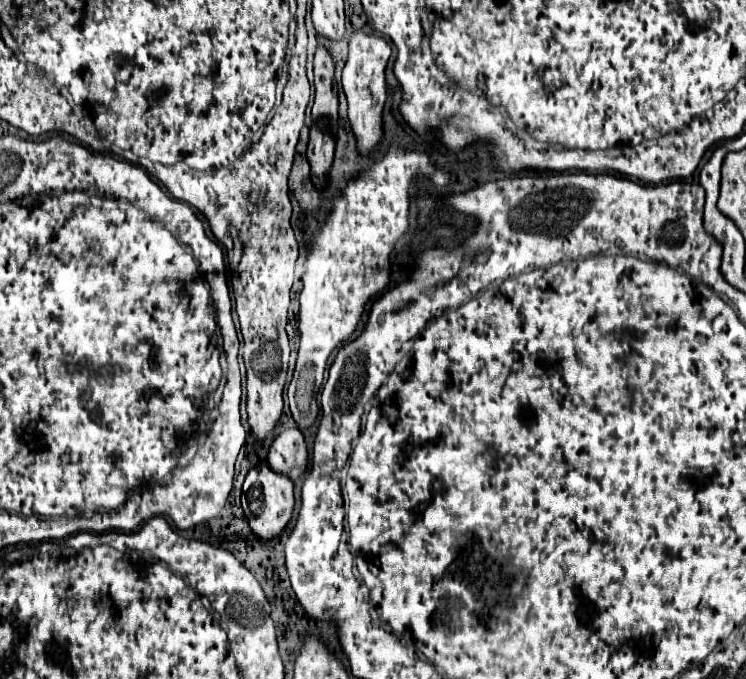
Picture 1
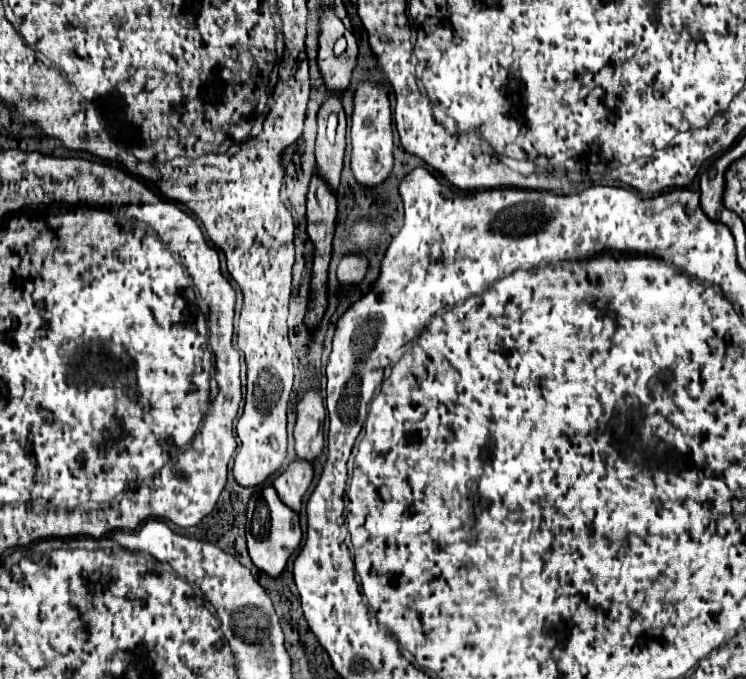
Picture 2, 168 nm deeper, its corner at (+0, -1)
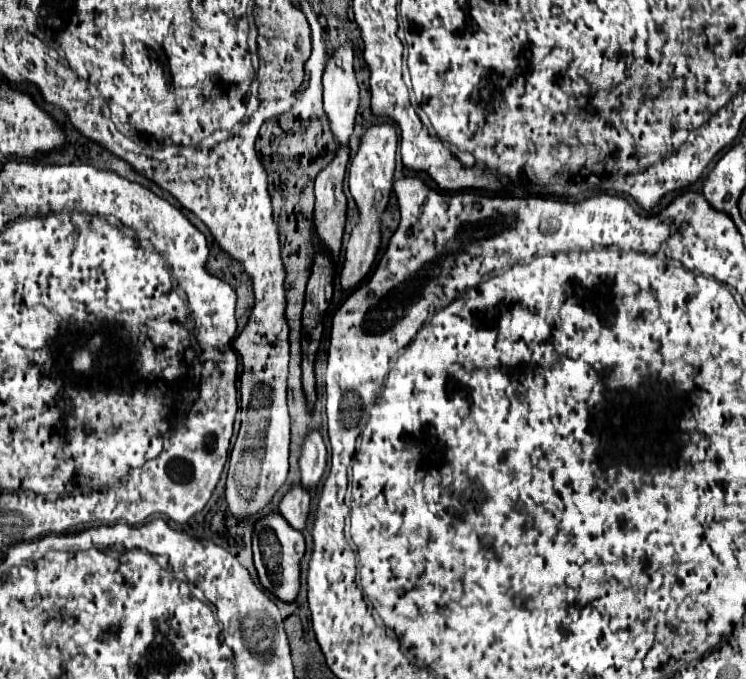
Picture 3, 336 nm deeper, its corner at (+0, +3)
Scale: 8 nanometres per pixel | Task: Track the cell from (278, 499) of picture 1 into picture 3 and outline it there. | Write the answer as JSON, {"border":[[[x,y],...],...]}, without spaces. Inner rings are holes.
{"border":[[[272,510],[254,522],[252,550],[254,550],[254,566],[258,570],[260,584],[266,590],[270,590],[276,598],[284,602],[292,602],[300,588],[300,558],[304,556],[302,532],[288,526],[288,520],[284,520],[284,516],[278,510]]]}

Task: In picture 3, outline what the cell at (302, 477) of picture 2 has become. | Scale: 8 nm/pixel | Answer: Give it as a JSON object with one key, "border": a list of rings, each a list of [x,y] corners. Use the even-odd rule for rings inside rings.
{"border":[[[294,484],[280,500],[280,514],[296,530],[304,530],[306,516],[310,512],[310,490],[302,484]]]}

